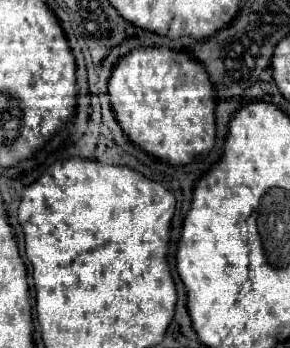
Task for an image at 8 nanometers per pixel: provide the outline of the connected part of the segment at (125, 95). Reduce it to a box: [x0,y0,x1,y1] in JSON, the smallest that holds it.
[107,47,215,165]

